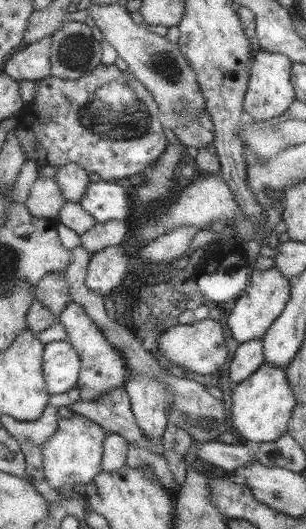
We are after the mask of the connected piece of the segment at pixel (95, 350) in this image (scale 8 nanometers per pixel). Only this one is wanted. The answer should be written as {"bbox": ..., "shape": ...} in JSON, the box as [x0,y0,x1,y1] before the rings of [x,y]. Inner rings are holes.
{"bbox":[57,300,128,401],"shape":[[[72,300],[64,306],[64,309],[57,315],[57,319],[64,328],[67,342],[74,347],[82,367],[79,371],[79,399],[90,401],[96,397],[102,397],[104,392],[110,392],[114,388],[122,388],[126,383],[128,375],[127,363],[120,351],[116,351],[107,337],[98,326],[88,317],[83,306],[74,303]]]}

